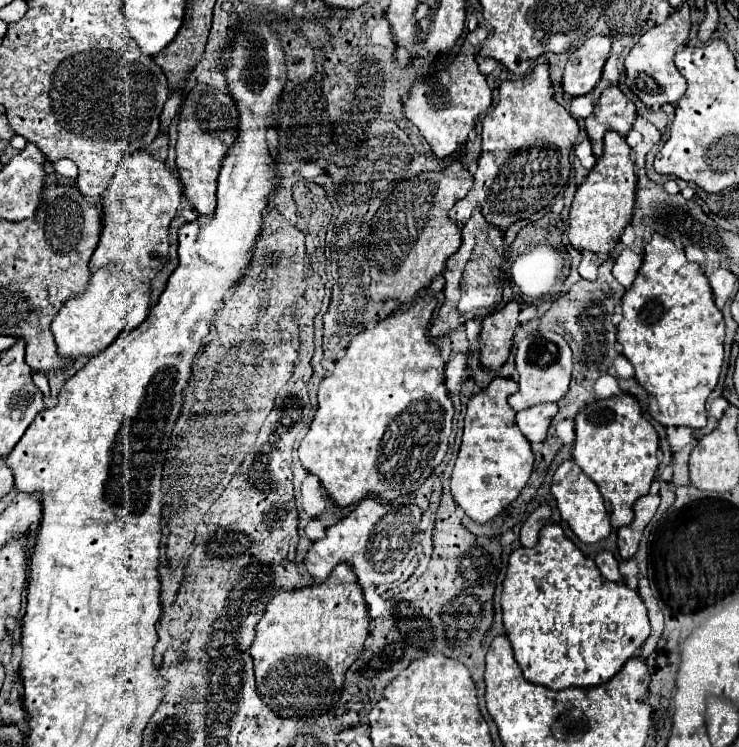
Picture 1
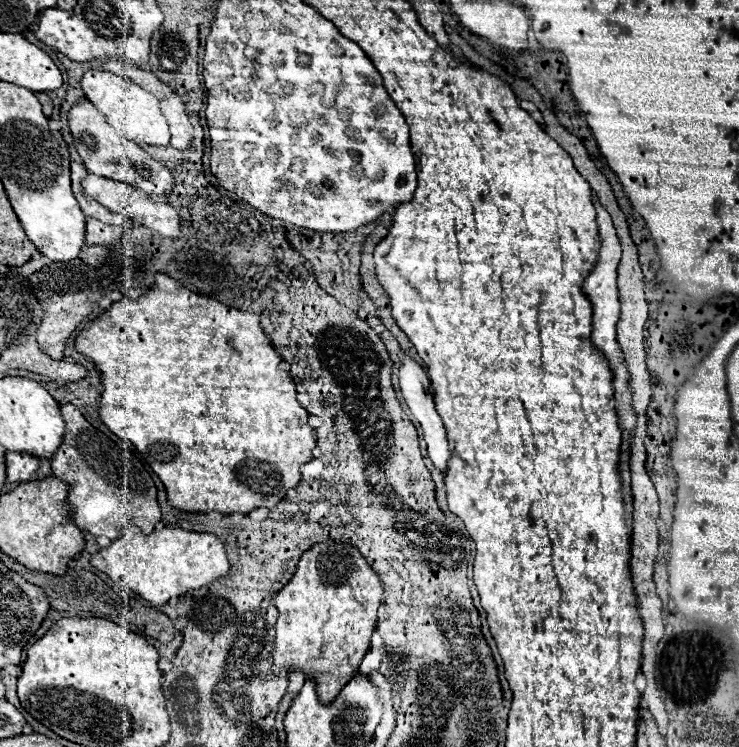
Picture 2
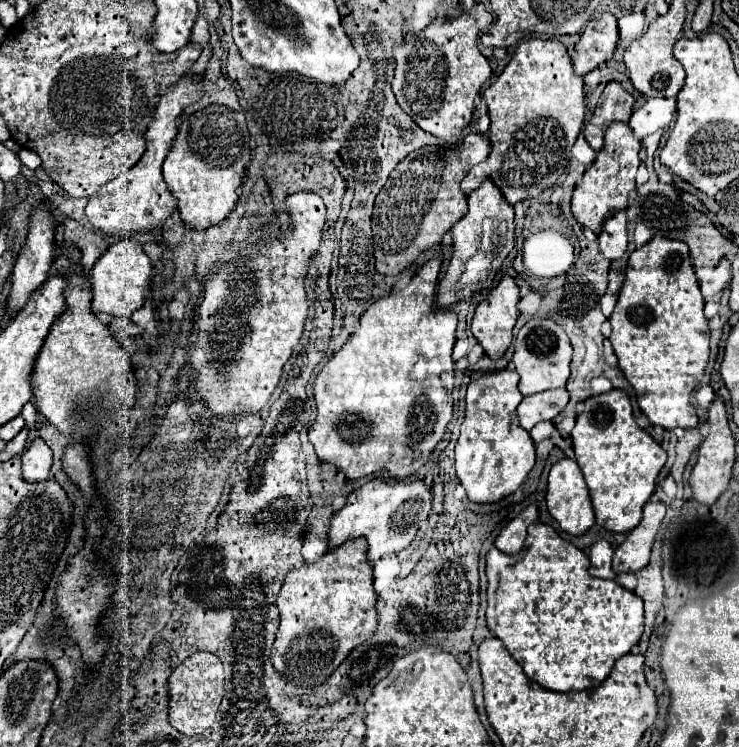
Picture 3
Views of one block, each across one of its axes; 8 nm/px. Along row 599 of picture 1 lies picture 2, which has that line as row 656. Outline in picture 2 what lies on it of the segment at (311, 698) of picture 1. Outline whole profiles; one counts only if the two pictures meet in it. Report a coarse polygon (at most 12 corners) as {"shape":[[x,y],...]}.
{"shape":[[306,550],[276,594],[274,672],[330,704],[370,648],[382,582]]}

